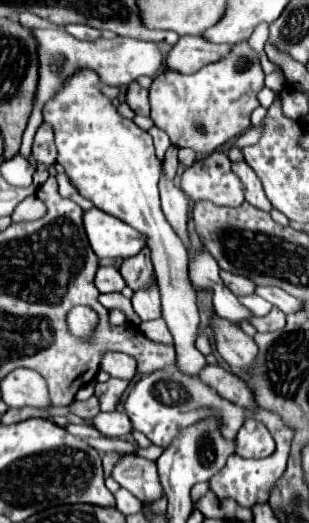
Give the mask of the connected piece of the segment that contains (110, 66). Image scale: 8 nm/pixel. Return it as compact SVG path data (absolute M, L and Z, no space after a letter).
M51 27L51 29L33 29L37 45L39 45L39 85L37 85L37 101L35 101L35 127L27 127L23 133L23 143L19 149L19 155L25 159L31 157L31 143L35 137L35 131L41 127L41 107L55 95L55 91L61 87L65 77L69 77L73 71L81 67L89 67L99 73L103 85L115 85L125 87L133 83L137 77L147 75L155 77L163 67L163 55L157 47L157 43L151 41L137 41L137 39L97 39L97 41L79 41L65 33L63 27Z

